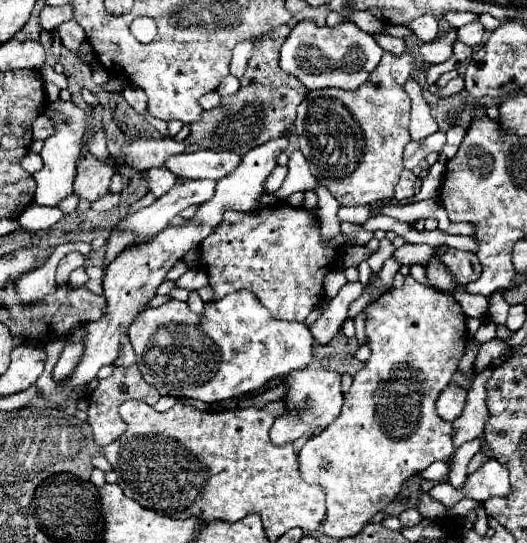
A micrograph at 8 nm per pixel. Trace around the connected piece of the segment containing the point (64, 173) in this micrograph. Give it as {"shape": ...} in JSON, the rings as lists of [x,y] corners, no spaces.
{"shape":[[[54,100],[48,102],[48,110],[58,114],[60,120],[52,120],[56,134],[52,134],[50,138],[44,140],[44,148],[40,152],[42,160],[44,160],[44,168],[40,172],[34,174],[34,180],[38,184],[36,188],[36,204],[44,204],[44,206],[56,206],[60,200],[64,200],[66,196],[72,194],[72,182],[76,176],[76,168],[78,168],[78,160],[80,160],[80,152],[82,152],[82,138],[84,138],[84,128],[86,128],[86,118],[88,114],[76,106],[70,100]]]}

